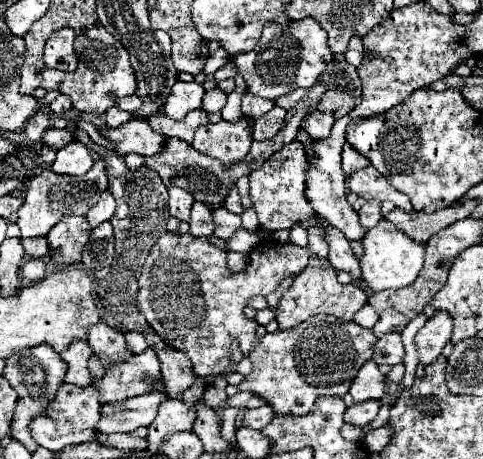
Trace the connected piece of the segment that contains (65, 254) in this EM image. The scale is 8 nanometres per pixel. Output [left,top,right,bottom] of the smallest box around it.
[47,216,93,268]

